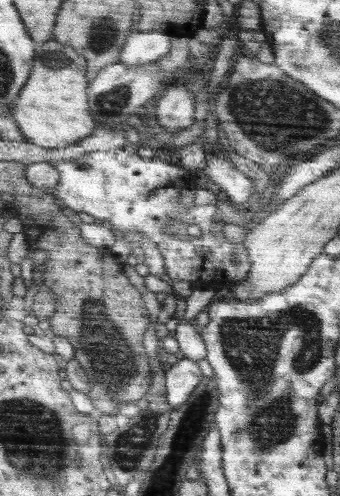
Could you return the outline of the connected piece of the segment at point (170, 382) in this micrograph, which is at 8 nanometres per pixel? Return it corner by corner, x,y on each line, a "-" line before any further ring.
183,358
165,370
164,377
166,400
174,409
184,404
190,393
202,381
203,374
195,361

